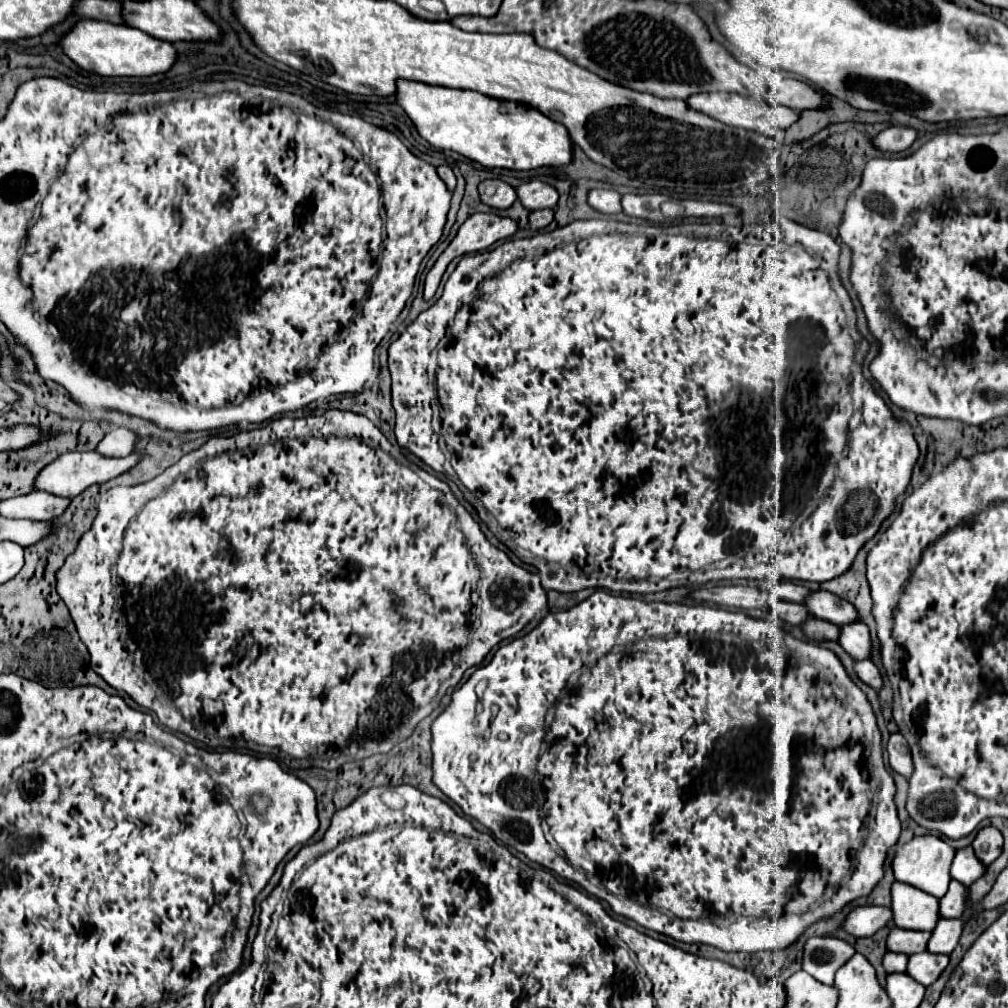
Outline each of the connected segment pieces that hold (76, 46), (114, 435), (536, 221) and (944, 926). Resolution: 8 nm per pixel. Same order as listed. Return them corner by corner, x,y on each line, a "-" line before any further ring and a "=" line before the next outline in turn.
95,19
77,21
69,33
59,37
57,45
77,67
103,77
147,77
155,73
165,73
175,63
177,55
167,41
153,39
139,29
=
113,427
99,441
95,451
105,457
127,457
127,455
131,455
135,441
137,441
137,435
133,431
123,429
123,427
=
539,209
539,211
533,211
533,213
529,215
529,225
531,225
531,229
535,229
535,231
547,227
551,221
553,221
553,209
=
939,919
933,933
931,933
927,949
931,953
949,955
955,949
955,945
959,943
961,931
963,931
963,921
961,919

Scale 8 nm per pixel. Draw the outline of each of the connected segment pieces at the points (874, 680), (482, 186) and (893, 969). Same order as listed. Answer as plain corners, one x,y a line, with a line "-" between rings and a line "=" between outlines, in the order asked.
869,659
855,661
855,663
853,663
853,669
855,669
857,677
859,677
863,683
867,683
869,687
879,689
879,687
883,685
883,679
881,679
881,675
879,675
879,669
877,669
=
487,179
487,181
479,183
479,197
489,207
507,209
515,203
517,193
509,183
505,183
501,179
=
887,951
883,957
883,967
887,973
903,973
907,967
907,955

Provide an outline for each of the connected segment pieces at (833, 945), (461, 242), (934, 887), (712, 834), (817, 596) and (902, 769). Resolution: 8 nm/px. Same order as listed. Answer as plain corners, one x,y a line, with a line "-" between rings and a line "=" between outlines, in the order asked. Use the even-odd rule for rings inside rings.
809,937
803,949
803,971
825,985
833,985
833,975
855,949
837,937
=
475,213
471,215
457,231
455,239
441,253
425,278
423,298
430,300
436,293
447,265
455,257
463,257
473,251
483,251
495,241
507,239
519,231
519,223
509,217
499,217
493,213
=
923,835
923,837
913,837
909,843
901,845
895,851
895,859
891,863
895,879
907,885
915,885
917,889
941,899
947,893
947,885
951,881
949,877
949,865
951,859
955,857
955,849
949,847
943,839
935,835
=
597,590
591,597
587,597
587,599
581,601
579,605
575,605
573,609
569,609
569,611
559,611
559,613
549,613
533,631
529,631
527,635
521,635
521,637
517,637
517,639
513,639
513,641
501,645
499,651
493,655
491,663
487,663
485,667
477,669
477,671
469,677
469,681
467,681
459,691
453,693
451,703
449,703
449,705
445,707
445,711
433,721
431,733
433,733
433,739
431,739
431,745
433,745
433,783
435,783
451,801
455,801
455,803
463,809
465,815
475,817
481,825
485,825
487,829
491,829
493,835
495,835
499,841
503,841
505,845
509,845
509,847
513,847
515,851
523,853
527,859
531,859
531,861
535,861
535,863
539,863
539,865
543,865
543,867
555,871
557,875
561,875
561,877
565,877
565,879
569,879
569,881
581,885
587,893
591,893
591,895
595,895
595,897
599,897
599,899
605,899
617,915
625,915
625,917
637,921
639,925
643,925
645,929
651,929
651,931
669,935
669,937
673,937
673,939
677,939
677,941
685,941
685,943
707,943
707,945
713,945
713,947
717,947
717,949
721,949
721,951
755,953
755,951
779,951
779,949
785,949
785,947
789,947
791,943
795,943
797,937
799,937
811,923
815,923
815,921
819,921
819,919
825,919
825,917
831,917
833,913
841,911
849,901
853,901
853,899
857,899
857,897
869,895
869,893
873,891
873,887
881,881
881,877
883,877
883,861
885,861
885,857
887,857
887,851
889,851
889,847
893,847
893,845
897,843
899,833
902,831
901,823
899,823
899,819
897,819
897,809
895,809
895,803
893,803
895,783
893,783
891,775
887,773
887,769
885,769
885,765
883,765
881,733
879,733
879,729
877,729
873,709
871,709
871,705
869,705
865,693
847,677
847,673
845,673
841,661
835,657
835,653
827,651
827,649
821,649
821,647
817,647
817,645
813,645
813,643
803,643
803,641
791,639
791,635
789,635
789,633
783,633
783,631
779,629
779,625
775,625
775,623
765,623
765,621
761,621
761,619
753,619
753,617
747,617
747,615
743,615
743,613
735,613
735,611
727,611
727,609
717,609
717,607
711,607
711,605
645,603
645,601
633,599
632,596
621,597
621,595
605,593
604,590
-
791,647
793,647
793,649
799,647
799,649
795,651
795,655
801,657
799,661
801,661
801,663
811,663
811,665
819,671
819,675
823,675
823,681
825,681
827,691
831,691
831,693
825,691
825,695
827,695
825,699
831,699
831,701
825,701
825,703
829,705
829,709
825,707
825,713
821,711
821,725
813,721
813,729
787,729
787,713
779,713
779,701
767,703
767,699
771,699
773,693
777,695
775,699
779,699
779,693
777,693
779,689
773,689
773,683
779,681
779,677
783,679
783,669
785,669
785,659
787,659
785,653
787,653
787,649
791,649
-
483,693
485,693
483,713
477,713
477,703
479,703
479,697
481,697
-
559,695
561,695
561,701
559,701
557,707
555,707
555,719
553,719
553,723
551,723
549,729
547,729
547,713
549,713
551,705
555,705
555,701
559,699
-
501,733
505,733
507,739
501,739
501,737
499,737
-
545,733
547,733
547,739
545,739
547,751
545,751
545,753
541,755
541,759
539,759
541,739
543,739
-
813,755
835,755
835,759
831,759
831,763
833,763
831,769
827,769
827,771
831,771
831,775
825,775
823,781
813,781
-
543,817
545,817
545,823
549,825
549,833
553,835
553,843
555,843
555,845
545,837
-
557,857
565,857
567,863
557,863
=
815,591
805,597
805,607
811,615
831,621
833,625
843,625
843,623
853,623
857,621
855,607
851,603
839,599
837,595
831,595
829,591
=
893,733
889,737
887,743
887,753
889,753
889,765
893,771
901,773
903,777
909,777
913,771
913,763
911,763
911,753
907,747
907,741
903,745
903,735
901,733

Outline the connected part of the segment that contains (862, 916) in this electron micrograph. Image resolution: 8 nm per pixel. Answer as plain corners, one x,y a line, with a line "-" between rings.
865,905
865,907
855,907
845,917
841,929
853,937
871,937
889,921
891,921
891,909
889,907

